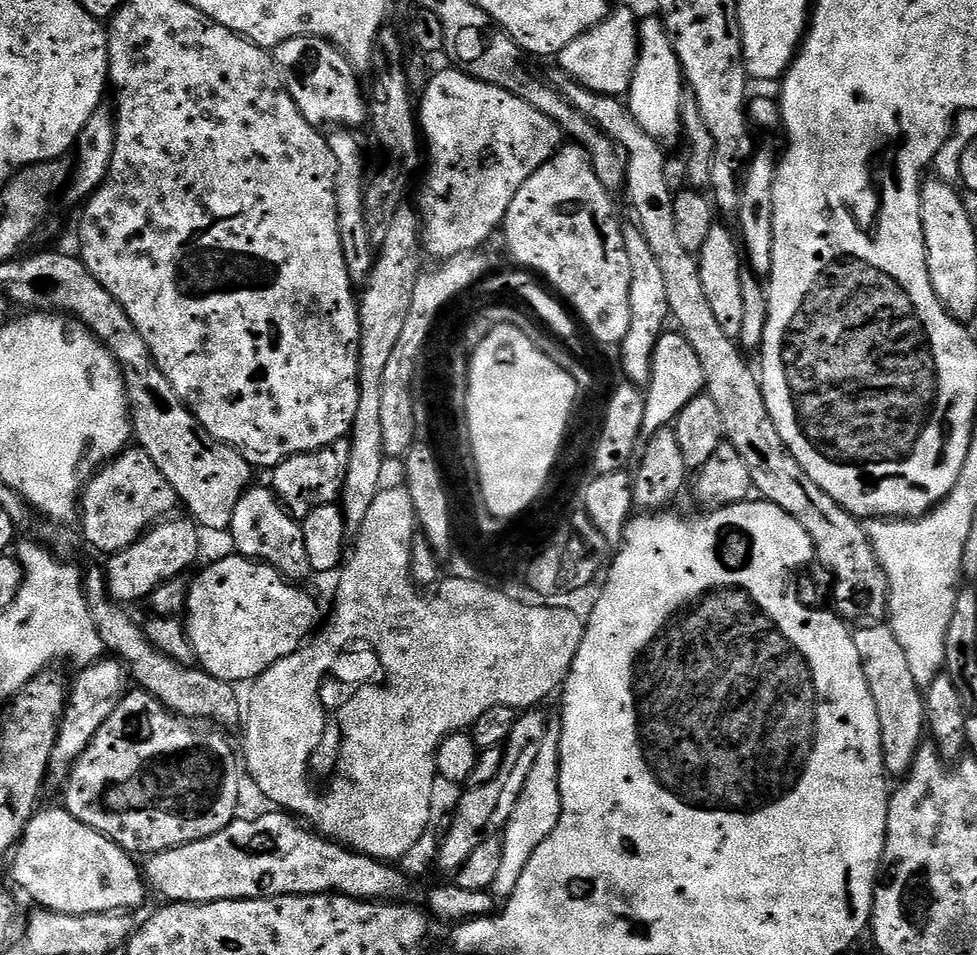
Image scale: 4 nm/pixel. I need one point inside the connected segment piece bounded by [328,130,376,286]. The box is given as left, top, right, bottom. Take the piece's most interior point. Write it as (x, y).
(357, 247)

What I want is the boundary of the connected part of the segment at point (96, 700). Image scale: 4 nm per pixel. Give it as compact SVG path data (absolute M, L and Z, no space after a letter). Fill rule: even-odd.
M101 658L95 664L81 667L76 681L71 681L68 703L64 706L64 716L60 719L60 729L54 750L50 754L47 779L63 785L74 762L86 750L86 746L98 734L102 722L114 714L118 702L126 695L130 677L123 664L115 658ZM125 687L125 688L124 688Z

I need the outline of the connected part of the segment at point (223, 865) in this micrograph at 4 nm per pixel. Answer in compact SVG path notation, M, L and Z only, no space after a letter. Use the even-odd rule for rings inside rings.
M268 810L265 816L256 816L253 820L243 820L237 818L233 820L230 826L226 826L222 830L218 830L218 834L214 834L210 838L202 838L198 842L190 842L183 844L177 848L170 850L162 850L155 852L154 855L145 859L142 874L145 883L153 893L156 892L168 902L178 904L209 904L210 902L218 902L219 900L264 900L267 896L317 896L318 894L335 894L338 896L349 896L355 900L367 900L369 902L400 902L405 899L404 896L411 890L413 881L409 879L399 867L393 866L391 863L375 860L373 856L364 856L361 852L354 852L351 848L344 847L334 840L327 839L315 831L309 830L295 815L289 814L283 810Z

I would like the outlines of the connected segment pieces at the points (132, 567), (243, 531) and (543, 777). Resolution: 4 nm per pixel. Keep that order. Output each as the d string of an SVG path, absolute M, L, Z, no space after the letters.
M168 518L151 527L129 548L109 555L106 563L108 595L117 604L133 606L139 600L147 601L163 583L183 577L188 567L200 556L201 529L191 519Z
M249 486L238 506L234 506L234 518L228 532L232 536L235 555L245 556L247 560L259 560L280 572L285 580L304 582L307 576L313 575L310 558L306 555L306 538L301 521L293 516L277 499L271 487L256 488Z
M549 726L546 736L542 738L542 748L538 750L538 758L530 774L526 777L526 786L522 786L522 794L518 794L518 802L514 806L514 814L510 814L508 823L502 832L504 849L502 850L502 866L498 866L496 884L511 886L522 878L522 870L526 862L530 862L530 854L558 826L558 818L562 810L560 801L560 730Z

